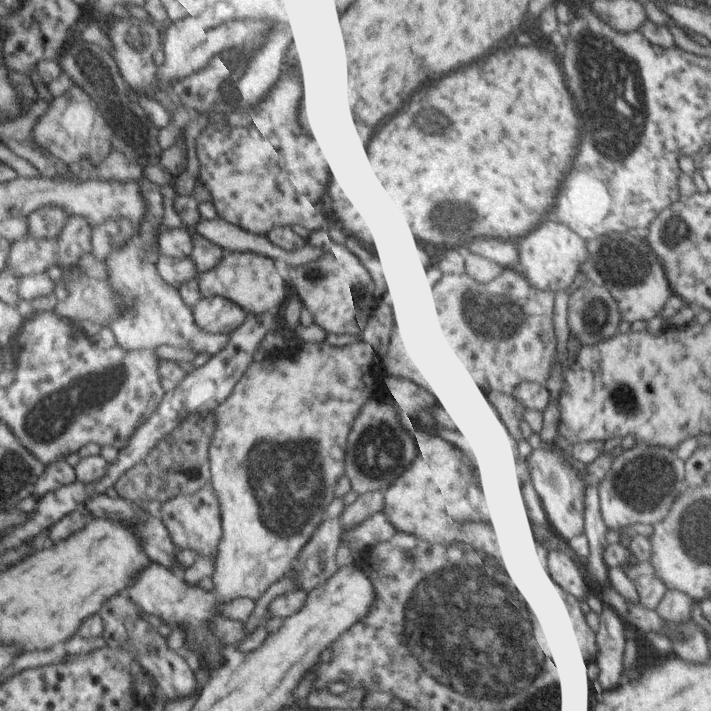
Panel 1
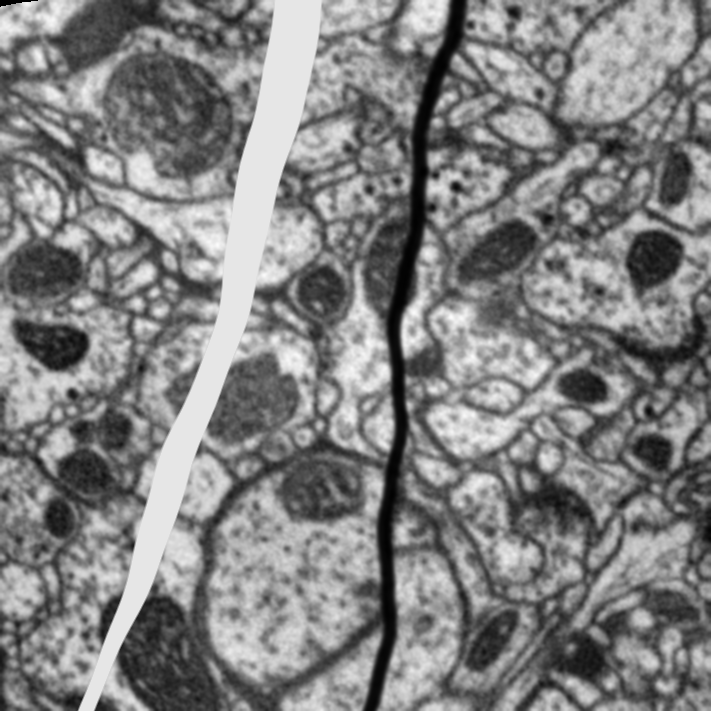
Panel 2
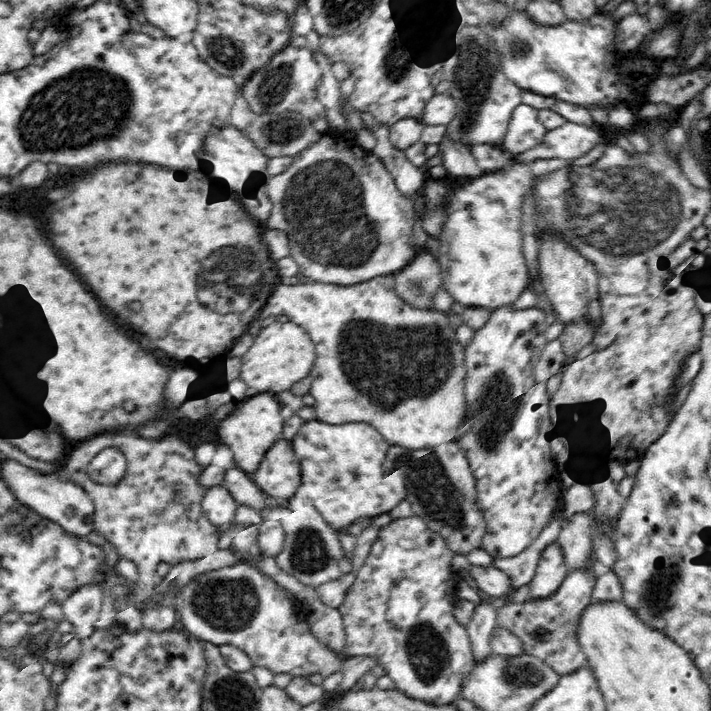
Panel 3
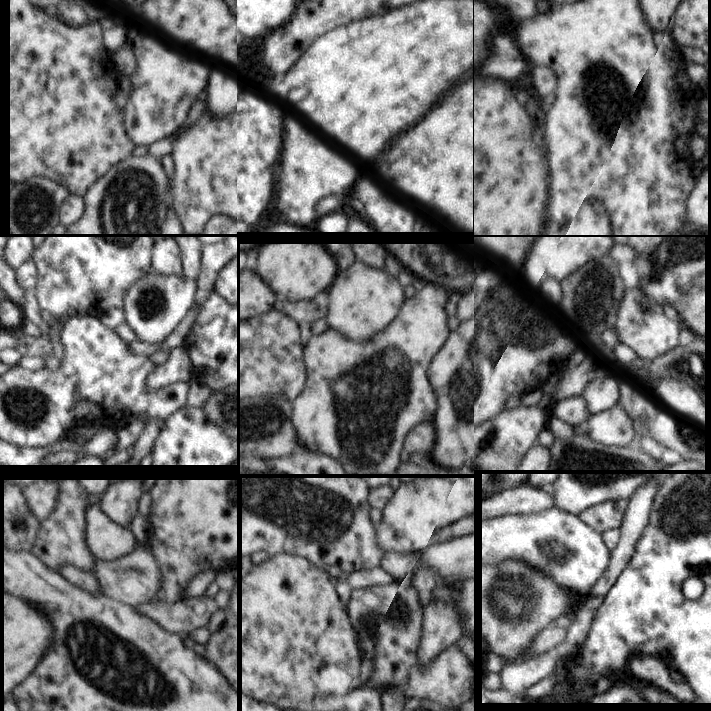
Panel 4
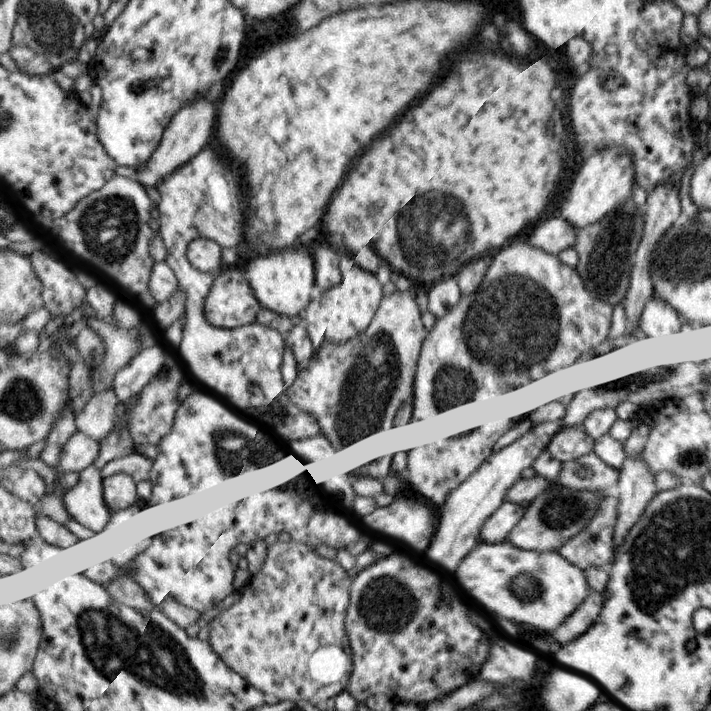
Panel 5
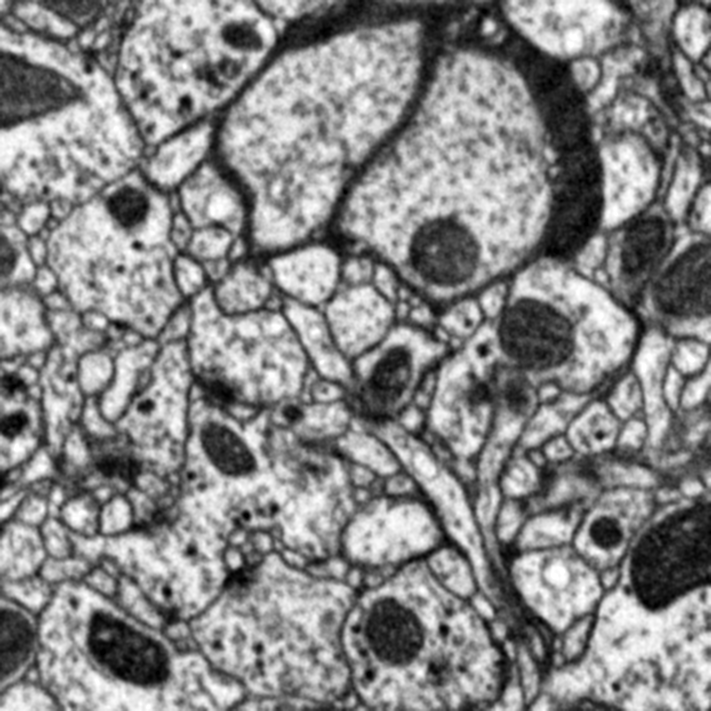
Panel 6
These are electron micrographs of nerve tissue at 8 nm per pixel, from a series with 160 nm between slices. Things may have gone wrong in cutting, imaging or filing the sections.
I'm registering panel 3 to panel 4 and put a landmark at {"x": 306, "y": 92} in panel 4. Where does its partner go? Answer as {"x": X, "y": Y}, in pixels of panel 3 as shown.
{"x": 59, "y": 396}

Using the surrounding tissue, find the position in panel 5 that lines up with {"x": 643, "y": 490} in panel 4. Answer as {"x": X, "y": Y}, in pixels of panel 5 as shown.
{"x": 616, "y": 523}

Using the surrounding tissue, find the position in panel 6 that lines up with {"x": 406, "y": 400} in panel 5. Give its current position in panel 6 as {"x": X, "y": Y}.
{"x": 420, "y": 401}

